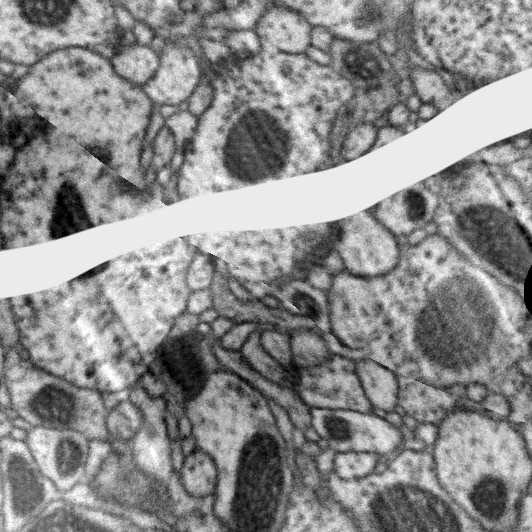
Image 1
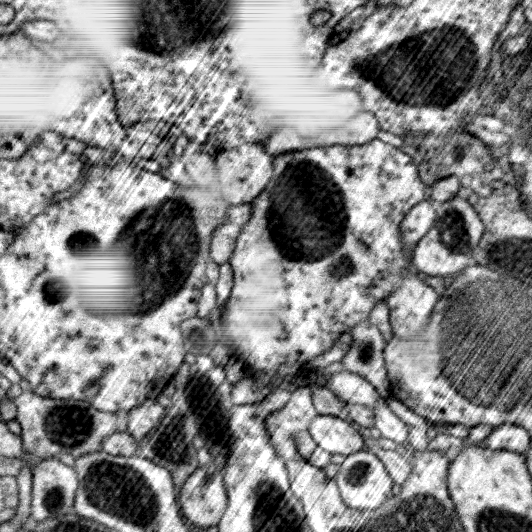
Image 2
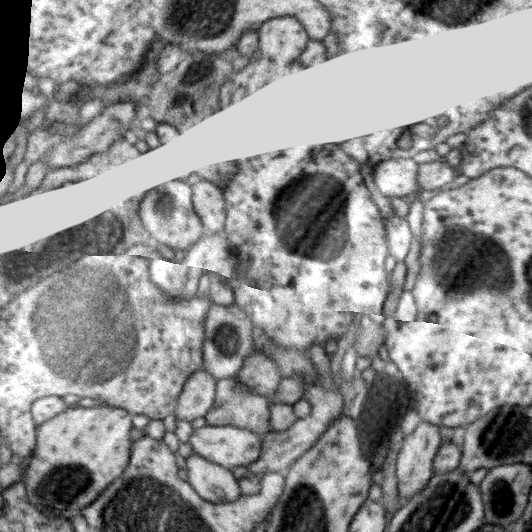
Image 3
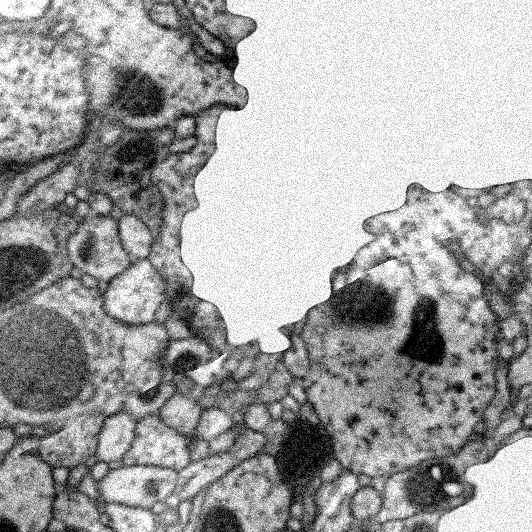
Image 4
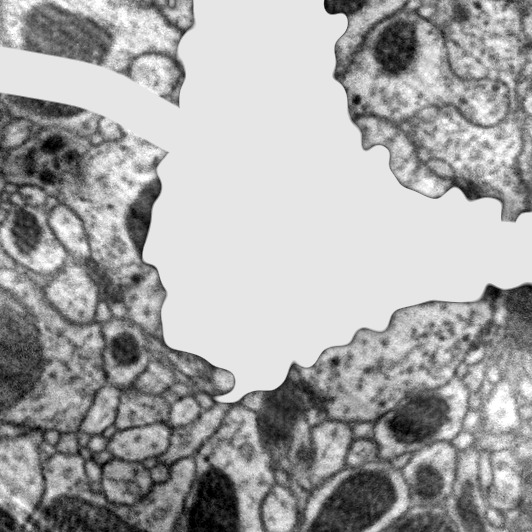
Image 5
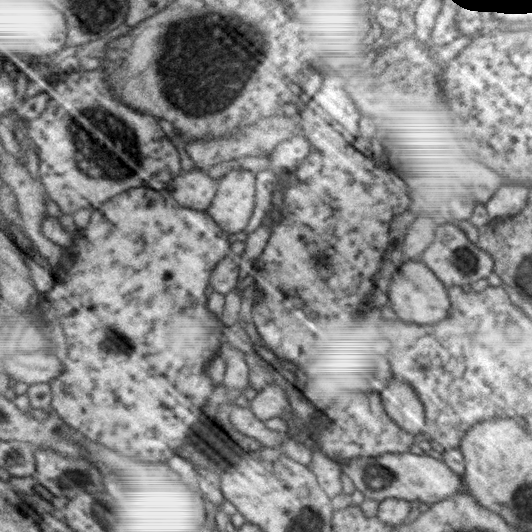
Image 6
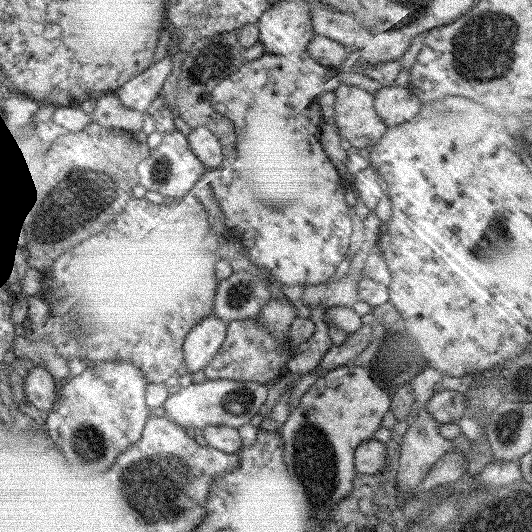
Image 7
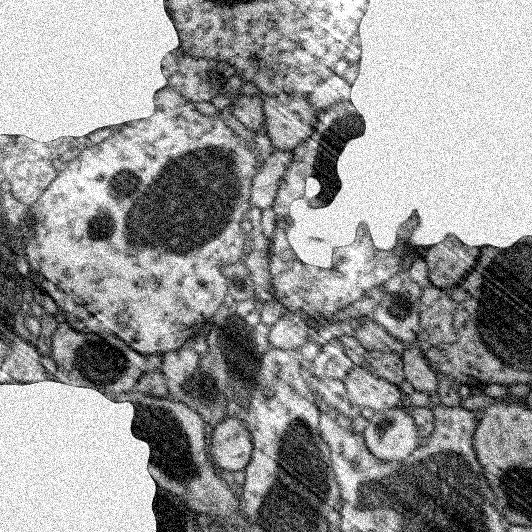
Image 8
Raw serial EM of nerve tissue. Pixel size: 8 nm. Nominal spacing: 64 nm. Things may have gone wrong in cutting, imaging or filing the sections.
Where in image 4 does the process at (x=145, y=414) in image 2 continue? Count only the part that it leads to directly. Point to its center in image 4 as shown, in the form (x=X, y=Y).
(x=333, y=519)

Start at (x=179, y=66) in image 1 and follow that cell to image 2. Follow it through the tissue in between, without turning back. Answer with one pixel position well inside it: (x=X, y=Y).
(x=242, y=172)

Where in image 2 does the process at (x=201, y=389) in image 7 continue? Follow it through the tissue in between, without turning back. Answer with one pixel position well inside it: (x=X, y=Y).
(x=337, y=437)

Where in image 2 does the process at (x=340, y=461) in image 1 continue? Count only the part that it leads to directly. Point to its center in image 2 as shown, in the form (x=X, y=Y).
(x=364, y=483)

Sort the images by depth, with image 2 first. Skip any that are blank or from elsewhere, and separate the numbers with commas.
2, 8, 5, 3, 4, 1, 7, 6

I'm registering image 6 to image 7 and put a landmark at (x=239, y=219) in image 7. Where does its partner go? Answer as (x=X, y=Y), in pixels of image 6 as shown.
(x=363, y=296)

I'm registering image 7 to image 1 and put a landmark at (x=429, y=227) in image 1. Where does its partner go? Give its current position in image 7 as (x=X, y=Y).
(x=143, y=191)

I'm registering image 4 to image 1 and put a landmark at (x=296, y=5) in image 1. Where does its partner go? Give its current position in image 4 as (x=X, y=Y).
(x=216, y=93)

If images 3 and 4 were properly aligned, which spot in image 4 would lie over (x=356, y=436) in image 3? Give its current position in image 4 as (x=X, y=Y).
(x=270, y=469)

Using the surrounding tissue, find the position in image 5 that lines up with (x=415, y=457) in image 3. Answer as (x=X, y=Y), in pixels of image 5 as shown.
(x=326, y=452)

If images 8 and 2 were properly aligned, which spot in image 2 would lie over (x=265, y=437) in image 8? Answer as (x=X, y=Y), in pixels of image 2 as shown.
(x=235, y=489)

